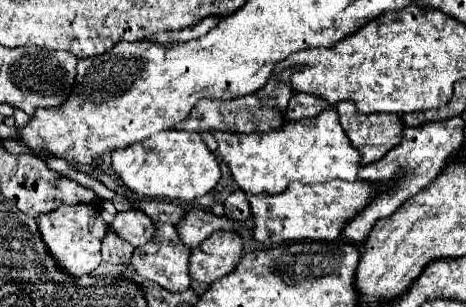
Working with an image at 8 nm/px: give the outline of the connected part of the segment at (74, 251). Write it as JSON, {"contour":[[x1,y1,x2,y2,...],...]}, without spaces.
{"contour":[[77,204,77,206,61,206,45,216,37,218,41,236,45,240,47,250,53,254,57,264,71,276,83,276,93,272,101,264,101,240,107,232,107,222,101,218,99,208,93,204]]}

